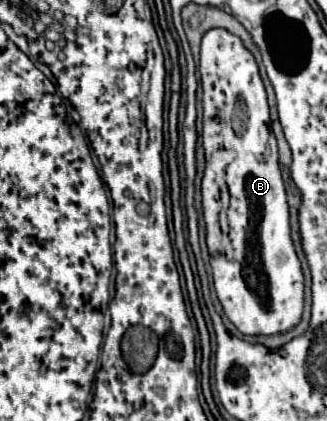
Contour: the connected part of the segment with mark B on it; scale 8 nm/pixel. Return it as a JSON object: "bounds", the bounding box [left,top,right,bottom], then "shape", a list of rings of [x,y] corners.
{"bounds":[200,29,304,335],"shape":[[[210,29],[202,37],[200,49],[200,83],[202,83],[202,145],[210,155],[218,147],[230,147],[236,151],[236,159],[224,169],[224,181],[230,195],[228,217],[228,245],[222,243],[222,227],[218,221],[222,209],[220,189],[202,189],[202,215],[206,223],[206,245],[210,253],[210,267],[214,289],[226,317],[244,335],[274,335],[292,329],[304,309],[304,275],[290,239],[290,213],[286,203],[284,181],[278,167],[278,147],[274,133],[270,131],[270,113],[264,83],[258,73],[258,65],[242,41],[224,29]]]}

